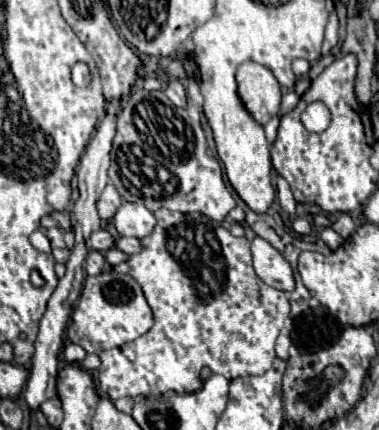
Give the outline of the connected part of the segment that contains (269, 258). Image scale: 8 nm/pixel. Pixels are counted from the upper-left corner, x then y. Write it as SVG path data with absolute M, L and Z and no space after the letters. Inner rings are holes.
M255 237L251 241L251 255L253 255L253 269L255 273L271 287L281 289L281 291L293 291L295 281L293 281L293 271L285 257L271 247L265 239Z

